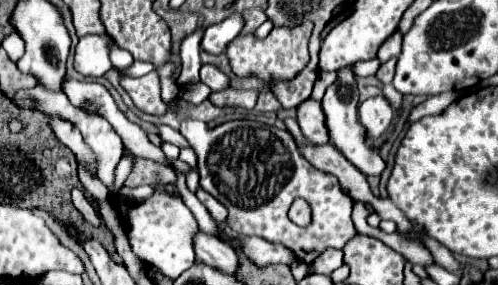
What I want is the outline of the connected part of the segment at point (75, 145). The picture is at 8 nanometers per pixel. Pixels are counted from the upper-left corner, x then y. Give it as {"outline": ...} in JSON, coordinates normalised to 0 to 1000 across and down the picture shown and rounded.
{"outline":[[[92,400],[92,414],[96,414],[96,435],[100,435],[104,463],[112,470],[112,484],[153,540],[153,561],[157,568],[177,568],[181,575],[181,596],[193,611],[193,547],[165,498],[165,470],[157,463],[157,449],[145,442],[145,428],[137,428],[133,414],[124,421],[112,400],[108,407],[104,400]]]}

